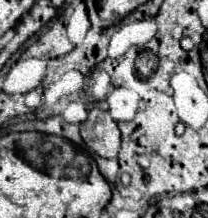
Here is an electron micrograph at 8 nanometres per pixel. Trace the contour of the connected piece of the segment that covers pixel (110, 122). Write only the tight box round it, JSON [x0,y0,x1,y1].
[79,108,121,158]

